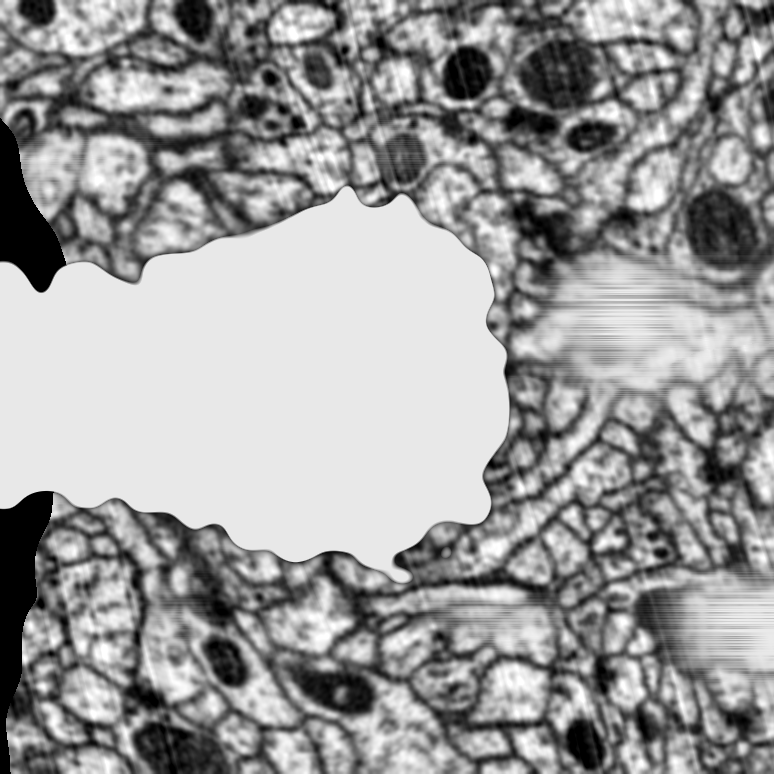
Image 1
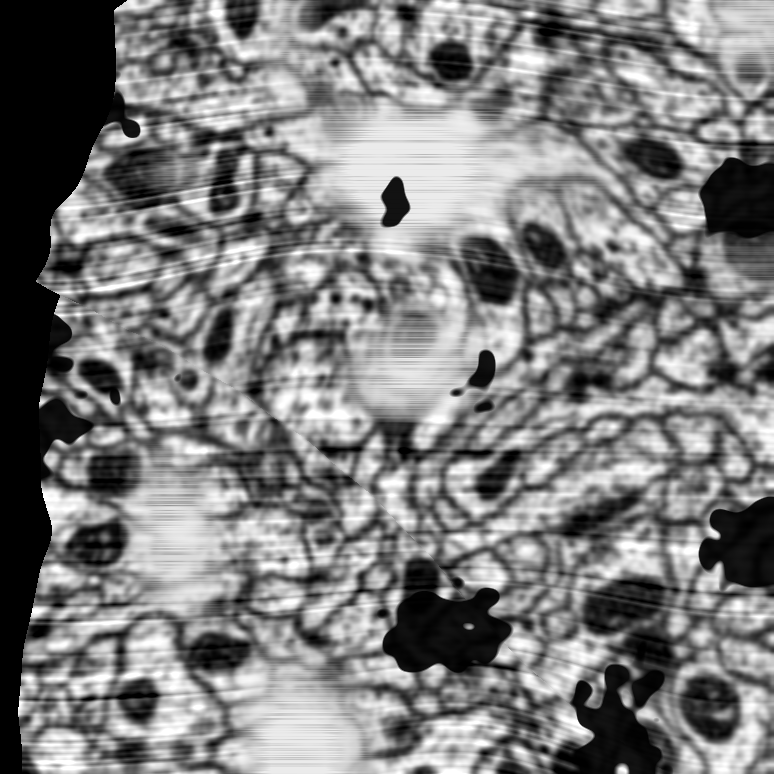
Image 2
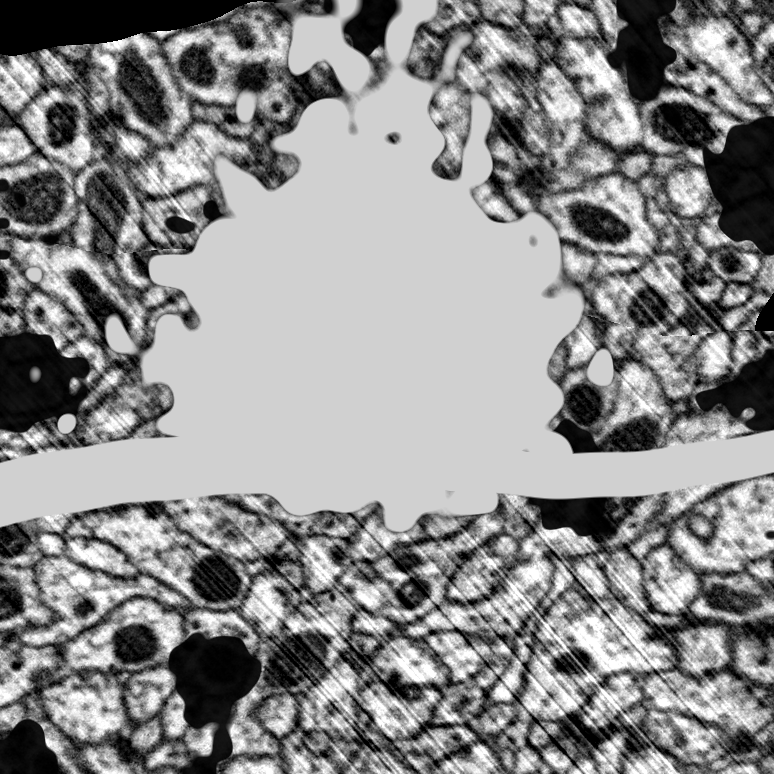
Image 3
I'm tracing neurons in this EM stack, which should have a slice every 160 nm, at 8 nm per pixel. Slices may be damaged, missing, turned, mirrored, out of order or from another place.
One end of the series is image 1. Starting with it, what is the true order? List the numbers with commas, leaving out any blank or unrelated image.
1, 2, 3

